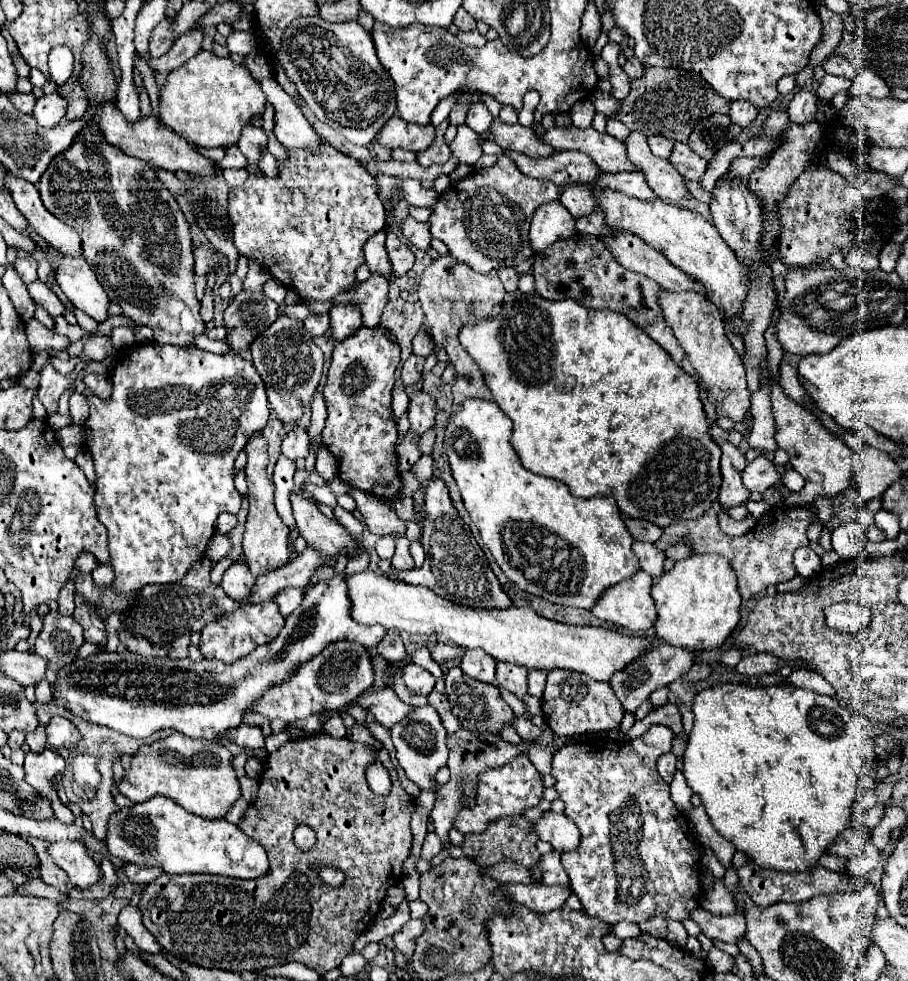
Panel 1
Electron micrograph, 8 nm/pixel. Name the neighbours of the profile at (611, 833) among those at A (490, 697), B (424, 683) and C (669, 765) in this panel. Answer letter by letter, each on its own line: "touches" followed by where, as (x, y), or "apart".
A: apart
B: apart
C: touches (657, 769)

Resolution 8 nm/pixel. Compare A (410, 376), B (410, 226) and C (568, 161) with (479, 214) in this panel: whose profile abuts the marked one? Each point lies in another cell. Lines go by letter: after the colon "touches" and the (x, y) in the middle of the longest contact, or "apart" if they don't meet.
A: apart
B: touches (429, 230)
C: touches (528, 174)

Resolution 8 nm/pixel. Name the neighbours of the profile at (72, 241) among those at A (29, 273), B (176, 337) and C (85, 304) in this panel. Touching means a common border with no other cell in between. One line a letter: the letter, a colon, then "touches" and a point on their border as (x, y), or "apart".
A: apart
B: touches (59, 218)
C: touches (71, 255)

